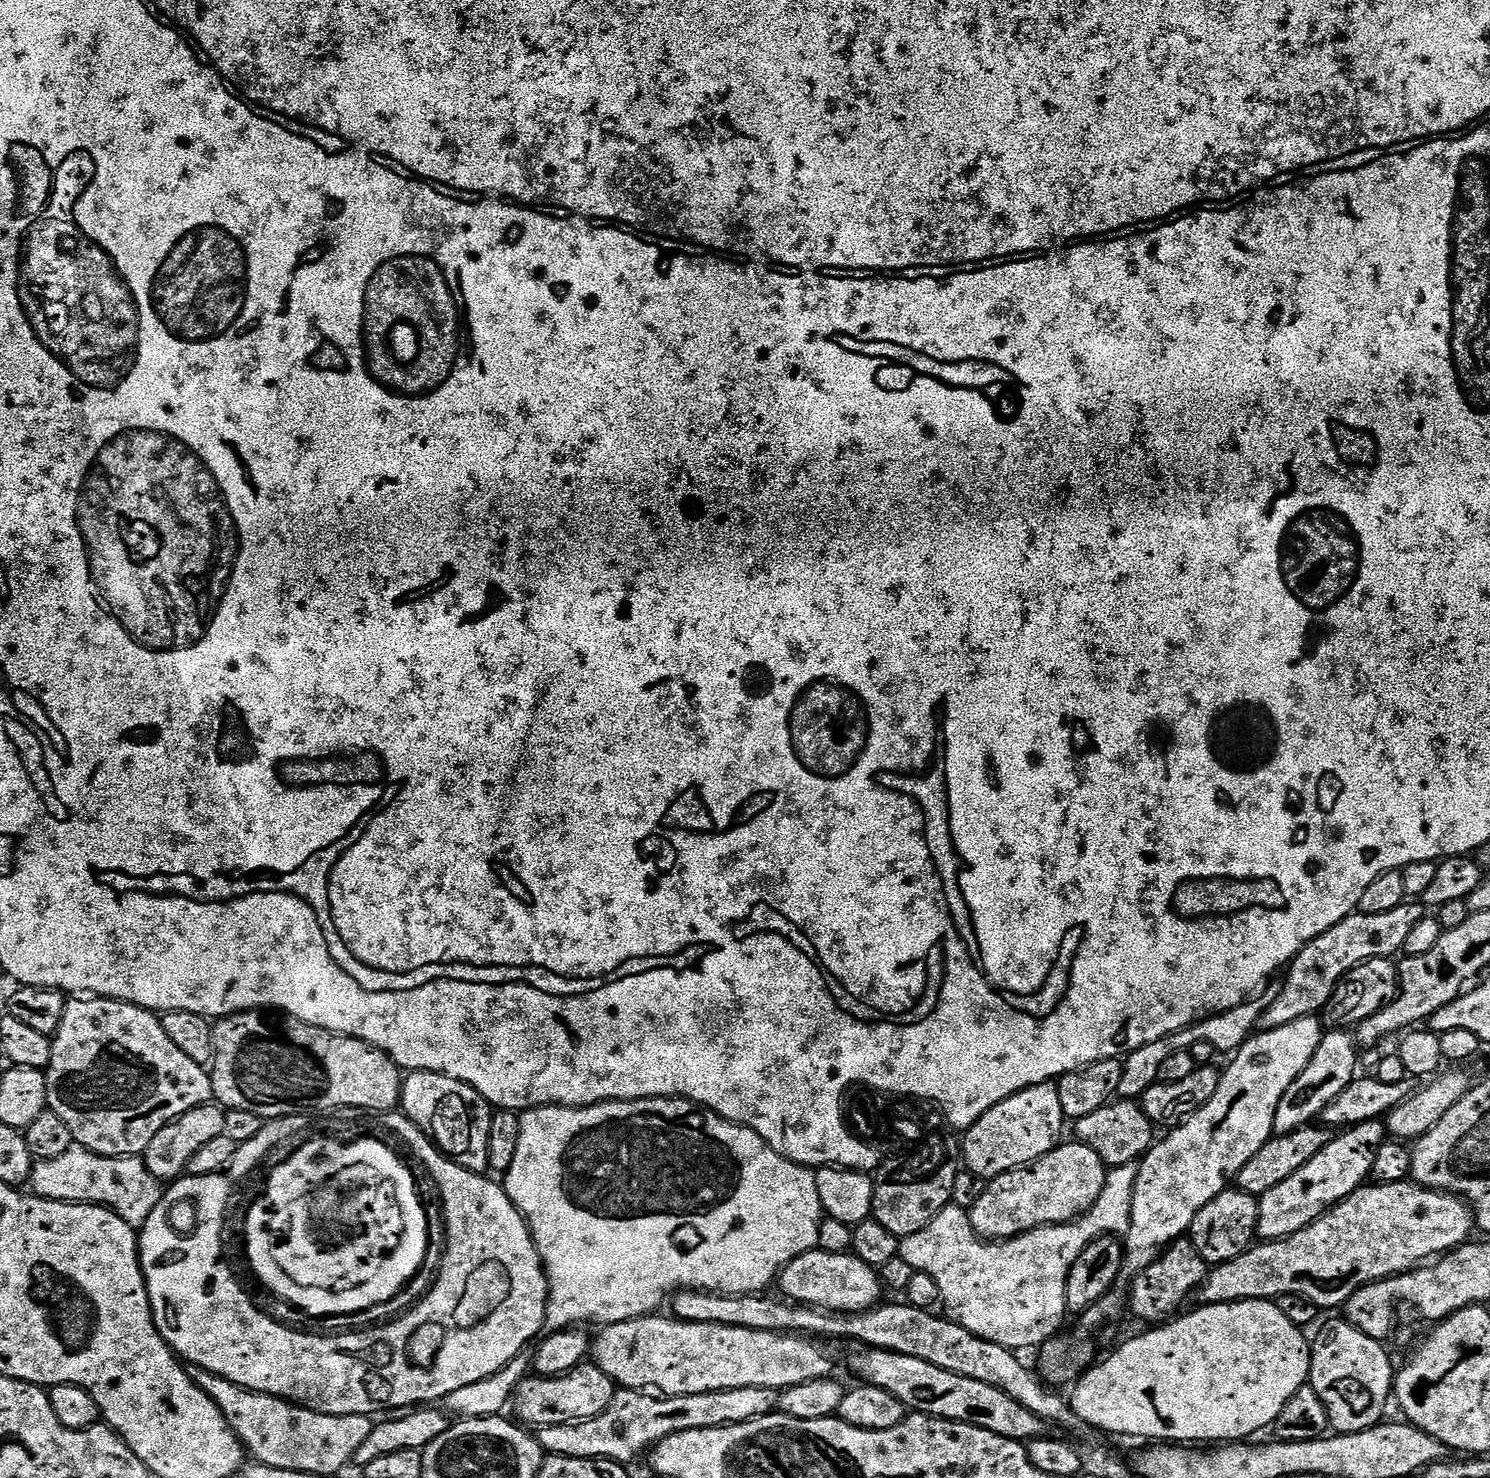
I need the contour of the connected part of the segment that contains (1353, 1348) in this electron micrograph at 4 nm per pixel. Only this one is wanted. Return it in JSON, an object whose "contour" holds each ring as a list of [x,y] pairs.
{"contour":[[[1343,1318],[1332,1320],[1310,1340],[1312,1357],[1308,1383],[1326,1408],[1333,1433],[1357,1432],[1372,1428],[1385,1419],[1384,1407],[1394,1392],[1394,1364],[1385,1345],[1366,1338],[1362,1330]]]}

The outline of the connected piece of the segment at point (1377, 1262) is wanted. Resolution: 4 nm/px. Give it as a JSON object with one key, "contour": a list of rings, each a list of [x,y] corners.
{"contour":[[[1415,1182],[1403,1184],[1372,1184],[1359,1188],[1345,1200],[1329,1208],[1310,1226],[1285,1240],[1265,1240],[1253,1243],[1238,1258],[1215,1265],[1198,1289],[1199,1303],[1234,1304],[1238,1300],[1270,1300],[1294,1294],[1306,1298],[1317,1309],[1339,1309],[1359,1288],[1378,1282],[1387,1276],[1398,1276],[1413,1268],[1439,1258],[1452,1248],[1465,1243],[1474,1232],[1474,1213],[1459,1196],[1435,1192]]]}

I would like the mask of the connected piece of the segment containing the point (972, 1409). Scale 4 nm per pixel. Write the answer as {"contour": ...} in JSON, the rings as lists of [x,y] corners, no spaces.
{"contour":[[[852,1342],[847,1348],[848,1364],[853,1374],[860,1376],[856,1378],[894,1394],[894,1398],[898,1398],[905,1409],[913,1413],[978,1426],[1002,1438],[1021,1442],[1038,1440],[1045,1435],[1046,1425],[1038,1414],[1030,1414],[1030,1410],[1014,1402],[1010,1394],[1002,1394],[1002,1390],[994,1390],[994,1386],[978,1382],[978,1378],[966,1378],[962,1374],[930,1366],[930,1362],[922,1362],[922,1358],[910,1358],[906,1354],[894,1354],[890,1350],[871,1348],[865,1344]]]}

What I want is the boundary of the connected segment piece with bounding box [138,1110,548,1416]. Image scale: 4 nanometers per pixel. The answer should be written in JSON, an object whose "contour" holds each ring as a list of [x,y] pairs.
{"contour":[[[393,1110],[385,1112],[379,1117],[380,1124],[388,1132],[393,1132],[400,1140],[408,1143],[408,1148],[424,1163],[426,1171],[432,1175],[436,1188],[440,1191],[440,1200],[444,1203],[444,1257],[440,1260],[440,1277],[432,1284],[432,1289],[405,1314],[397,1320],[389,1319],[381,1323],[380,1328],[372,1332],[356,1330],[348,1332],[345,1336],[307,1336],[296,1328],[287,1328],[279,1324],[272,1316],[259,1312],[252,1305],[250,1297],[244,1293],[244,1288],[232,1277],[232,1272],[220,1261],[220,1239],[224,1236],[224,1215],[228,1212],[228,1199],[232,1196],[232,1180],[228,1174],[215,1172],[209,1176],[183,1175],[178,1180],[173,1180],[163,1189],[158,1206],[154,1206],[154,1212],[150,1218],[146,1218],[144,1227],[138,1232],[138,1251],[140,1253],[140,1269],[144,1272],[144,1284],[148,1288],[148,1301],[152,1307],[152,1321],[160,1332],[168,1347],[181,1361],[187,1362],[193,1368],[201,1368],[215,1376],[226,1378],[243,1388],[249,1388],[252,1392],[261,1392],[271,1396],[280,1396],[284,1400],[291,1400],[293,1404],[300,1404],[303,1408],[309,1408],[322,1414],[338,1414],[339,1416],[370,1416],[372,1412],[381,1411],[386,1407],[411,1407],[426,1406],[431,1402],[441,1401],[462,1387],[471,1383],[480,1382],[490,1378],[518,1355],[522,1349],[531,1345],[537,1339],[536,1334],[545,1325],[544,1314],[548,1305],[548,1280],[544,1277],[544,1265],[540,1263],[540,1255],[536,1249],[536,1243],[532,1241],[532,1232],[524,1220],[524,1216],[510,1202],[510,1198],[504,1192],[499,1183],[487,1180],[487,1175],[479,1172],[471,1172],[462,1166],[458,1166],[448,1159],[432,1142],[432,1138],[420,1129],[410,1117],[403,1111]]]}

